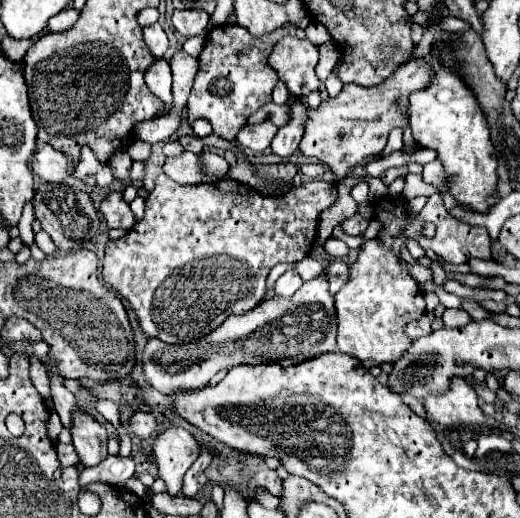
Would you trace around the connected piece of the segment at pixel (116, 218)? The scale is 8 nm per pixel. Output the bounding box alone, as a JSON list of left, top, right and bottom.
[101,191,137,229]

